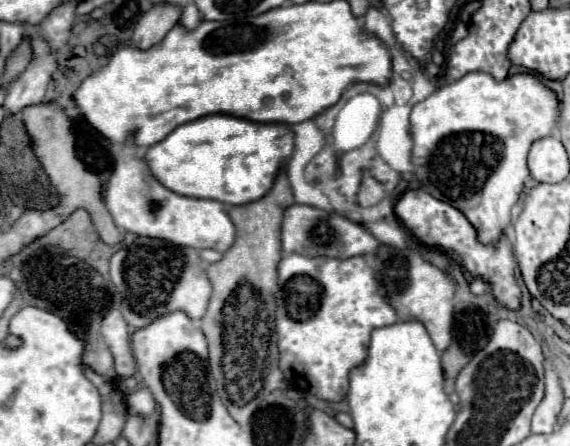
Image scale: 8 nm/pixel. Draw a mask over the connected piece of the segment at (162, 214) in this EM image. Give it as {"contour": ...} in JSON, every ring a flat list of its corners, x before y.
{"contour":[[133,140,121,146,121,154,115,158,115,170,105,190,105,204,117,228,137,236,159,238,165,242,173,242,177,246,189,246,199,252,199,258,207,264,205,270,211,264,219,262,225,250,229,250,235,240,235,226,227,214,225,204,217,200,187,198,167,190,151,174,145,160,133,156,135,152,137,146,133,144]]}

